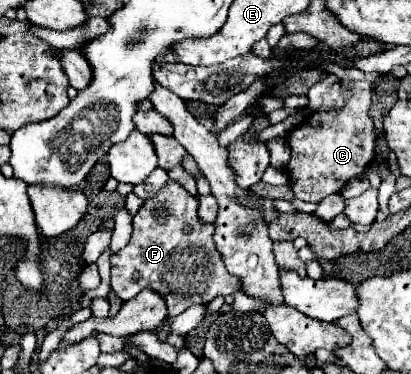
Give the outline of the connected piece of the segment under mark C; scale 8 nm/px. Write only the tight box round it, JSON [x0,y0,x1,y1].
[287,82,375,202]

